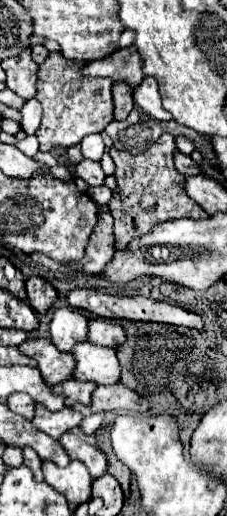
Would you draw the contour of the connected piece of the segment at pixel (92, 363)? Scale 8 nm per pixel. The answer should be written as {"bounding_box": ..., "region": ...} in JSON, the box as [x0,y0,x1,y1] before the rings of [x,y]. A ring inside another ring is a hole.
{"bounding_box":[73,340,119,384],"region":[[[89,340],[77,342],[73,348],[73,356],[75,356],[75,370],[73,370],[73,378],[79,382],[95,382],[95,384],[115,384],[119,382],[119,362],[115,356],[115,348],[103,348],[97,344],[91,344]]]}

